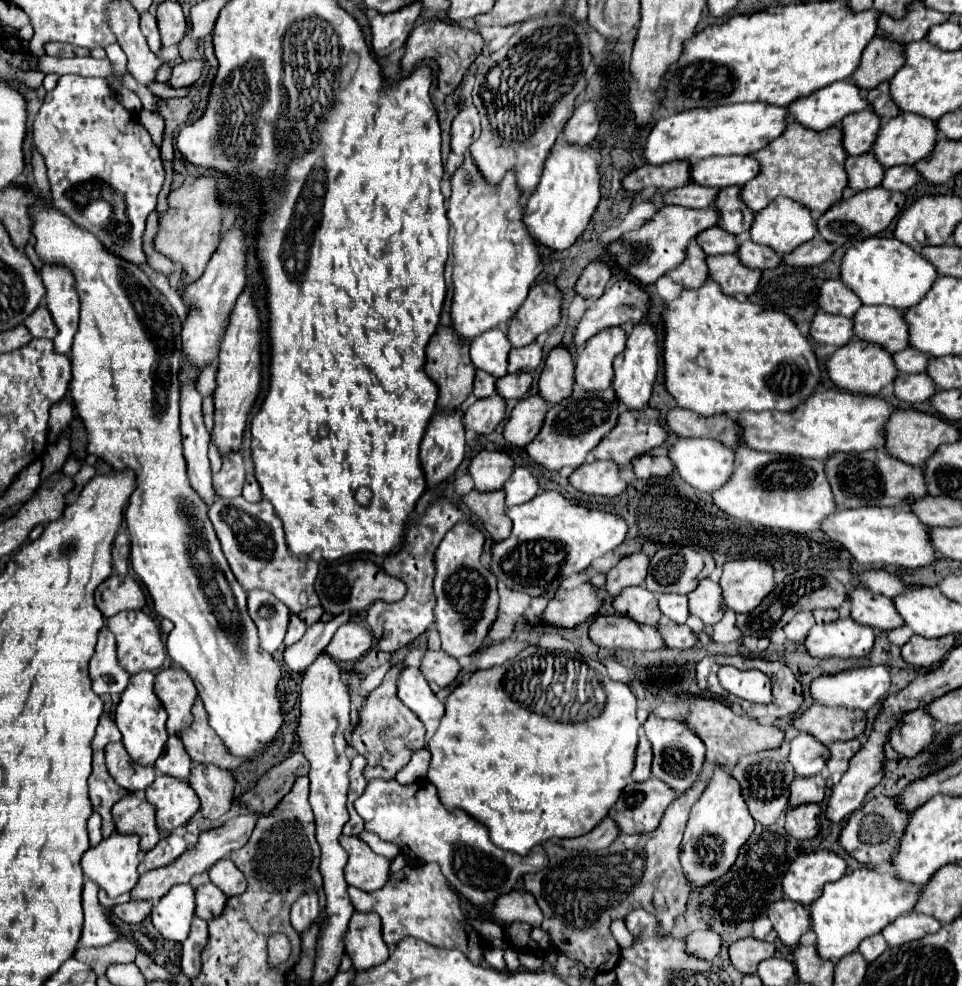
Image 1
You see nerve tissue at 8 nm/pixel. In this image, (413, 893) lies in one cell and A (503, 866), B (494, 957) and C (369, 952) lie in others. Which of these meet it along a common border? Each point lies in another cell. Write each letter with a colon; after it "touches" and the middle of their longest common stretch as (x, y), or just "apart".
A: touches (438, 867)
B: touches (483, 954)
C: touches (379, 922)

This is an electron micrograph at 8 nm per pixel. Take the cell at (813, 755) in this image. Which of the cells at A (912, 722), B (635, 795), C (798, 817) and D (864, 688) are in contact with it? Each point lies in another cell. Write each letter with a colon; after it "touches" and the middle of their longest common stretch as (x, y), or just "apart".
A: apart
B: apart
C: apart
D: apart

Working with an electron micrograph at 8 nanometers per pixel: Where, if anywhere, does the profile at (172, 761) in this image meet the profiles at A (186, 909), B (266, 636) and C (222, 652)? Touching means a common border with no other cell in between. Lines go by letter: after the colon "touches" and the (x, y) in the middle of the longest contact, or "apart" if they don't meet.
A: apart
B: apart
C: apart

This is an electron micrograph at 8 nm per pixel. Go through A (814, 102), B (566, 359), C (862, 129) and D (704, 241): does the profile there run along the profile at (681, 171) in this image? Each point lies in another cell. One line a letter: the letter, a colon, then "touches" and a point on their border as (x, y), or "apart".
A: apart
B: apart
C: apart
D: apart

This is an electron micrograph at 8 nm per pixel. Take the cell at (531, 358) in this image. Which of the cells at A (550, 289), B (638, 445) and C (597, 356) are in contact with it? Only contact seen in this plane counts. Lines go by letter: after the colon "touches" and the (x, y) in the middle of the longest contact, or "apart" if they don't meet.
A: touches (525, 345)
B: apart
C: apart

